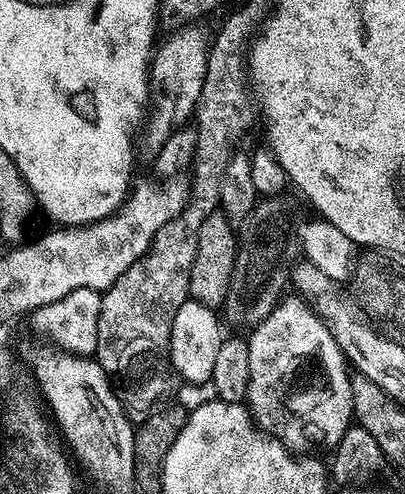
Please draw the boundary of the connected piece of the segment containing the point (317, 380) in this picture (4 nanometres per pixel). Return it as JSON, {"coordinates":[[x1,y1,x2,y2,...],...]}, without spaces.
{"coordinates":[[299,295,285,296,276,304,274,311,270,311,270,315,247,334,246,340,250,347,250,387,246,404,257,424,271,433,273,437,278,438,287,449,293,451,316,451,319,445,336,446,338,439,342,439,342,435,346,435,349,425,354,421,352,416,352,373,348,362,344,359,344,352,340,350,338,343,334,343,334,335,330,335,326,323,314,312,311,304]]}

